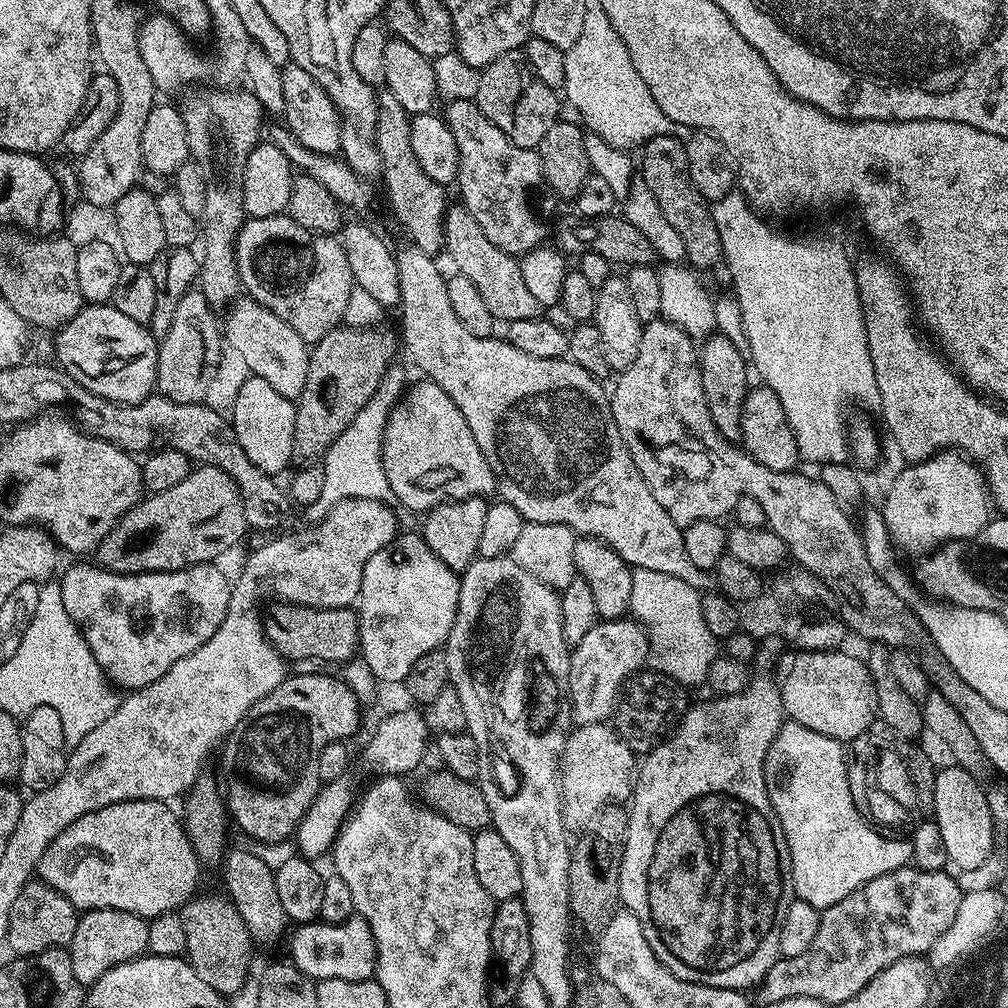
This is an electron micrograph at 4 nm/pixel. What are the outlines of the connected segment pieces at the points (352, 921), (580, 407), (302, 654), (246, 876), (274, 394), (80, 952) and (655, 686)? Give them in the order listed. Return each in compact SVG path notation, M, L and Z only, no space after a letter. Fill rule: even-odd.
M353 914L341 924L313 922L301 924L291 933L287 941L292 951L291 963L295 964L302 974L317 982L330 978L342 978L346 982L371 980L376 974L376 943L370 934L370 926L365 920Z
M405 246L404 249L399 249L396 252L396 261L398 262L398 282L400 283L398 313L400 312L401 316L398 332L402 337L403 351L405 348L409 358L424 371L423 375L433 384L442 386L442 390L446 390L446 394L450 394L454 406L458 406L458 410L462 410L462 418L466 418L466 426L470 426L470 434L474 434L474 442L478 442L478 450L482 450L482 454L494 474L496 486L502 499L510 506L514 506L514 510L518 510L518 514L522 514L525 521L554 522L562 526L570 526L572 531L581 537L593 536L596 540L602 540L609 544L633 568L659 570L661 574L671 574L674 578L682 578L682 582L686 582L686 586L694 586L698 590L708 590L704 588L711 586L712 580L708 577L711 575L705 569L694 566L694 562L690 562L690 557L686 555L684 528L676 524L674 518L670 518L670 514L666 514L666 510L662 510L662 506L658 506L658 498L654 498L654 494L650 494L650 486L646 486L646 478L642 478L642 474L638 474L638 466L634 466L634 458L630 458L630 454L626 450L626 442L622 442L622 434L614 422L612 401L606 388L604 392L603 386L600 385L603 383L586 370L582 370L582 366L578 366L567 358L559 360L534 358L530 354L525 354L523 350L518 350L518 346L509 344L507 339L496 340L495 335L478 338L478 334L470 334L470 330L466 330L466 326L462 326L462 322L458 322L458 314L454 314L453 308L450 307L450 298L446 294L448 282L445 273L440 273L440 268L436 265L437 261L433 257L417 248Z
M287 602L273 603L273 608L262 619L262 627L268 635L268 641L274 645L285 661L325 660L328 664L344 664L353 655L357 655L360 646L360 618L355 607L350 608L311 608L301 604Z
M236 848L225 855L222 861L223 868L225 888L223 891L238 910L242 922L246 922L253 941L257 945L276 944L280 939L283 941L289 931L290 921L286 910L282 910L282 901L279 900L278 889L274 886L276 874L273 865L271 863L268 865L262 857L255 856L244 848Z
M249 375L248 380L240 384L236 397L232 400L230 419L234 426L234 434L238 434L238 442L242 450L246 450L246 458L258 466L258 470L269 474L277 474L288 463L293 463L292 447L294 446L294 414L296 406L286 399L266 378Z
M94 908L85 911L76 921L74 938L67 945L70 966L74 966L74 978L85 986L91 986L114 966L122 962L137 960L148 952L148 920L135 916L126 910L113 908Z
M644 670L629 679L614 713L614 727L633 753L647 754L657 748L675 729L690 707L690 699L683 687L656 670Z

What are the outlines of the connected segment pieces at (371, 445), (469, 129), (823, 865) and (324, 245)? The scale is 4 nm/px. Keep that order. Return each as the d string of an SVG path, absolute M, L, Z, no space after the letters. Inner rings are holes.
M399 366L389 368L384 381L370 397L370 402L366 402L366 406L358 410L354 422L350 422L350 426L346 426L346 430L342 430L342 434L334 438L334 446L330 446L330 450L322 457L326 474L326 486L322 486L322 498L318 498L318 502L309 504L306 508L309 521L317 522L328 516L330 510L343 500L366 498L388 502L393 499L390 482L386 482L386 470L382 462L384 427L388 425L388 415L396 407L405 388L403 370Z
M454 100L447 107L442 115L450 126L450 134L454 134L454 142L458 142L459 199L468 212L474 214L478 226L482 226L482 234L486 234L494 246L517 258L541 247L547 236L549 239L558 197L544 180L539 155L533 149L510 142L510 138L482 114L475 100Z
M785 722L766 754L764 777L770 802L786 834L795 899L810 902L810 906L823 910L842 902L842 898L854 894L854 890L858 890L866 882L899 868L909 867L912 859L911 839L891 840L888 837L891 835L873 827L864 819L858 806L854 806L848 781L848 756L841 741L826 738L826 734L818 734L818 730L810 730L801 724Z
M287 214L270 218L248 218L240 227L236 239L236 261L243 291L251 299L266 306L266 310L278 314L282 322L294 326L305 344L317 344L326 338L326 334L330 334L330 330L341 327L346 302L350 302L354 285L350 262L346 262L346 250L335 235L306 230Z

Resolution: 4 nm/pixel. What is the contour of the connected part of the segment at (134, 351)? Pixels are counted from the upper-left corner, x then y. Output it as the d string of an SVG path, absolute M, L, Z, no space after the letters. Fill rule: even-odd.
M111 303L81 308L55 336L55 363L86 390L119 404L137 404L153 395L159 360L157 337L145 325L134 322L134 318L126 318L126 314Z

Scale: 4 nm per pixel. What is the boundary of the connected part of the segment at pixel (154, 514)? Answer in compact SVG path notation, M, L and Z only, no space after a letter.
M212 464L193 467L192 473L178 486L145 495L139 504L135 504L102 538L99 548L94 553L94 560L99 567L118 574L142 574L143 572L173 572L189 568L195 564L210 564L219 561L223 552L228 552L249 531L242 498L234 478L221 468Z

